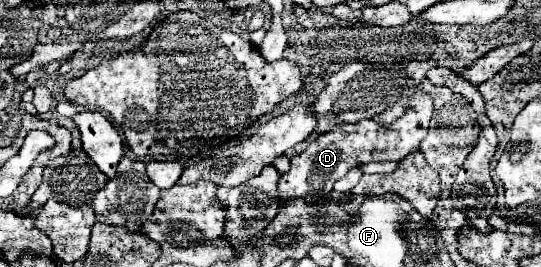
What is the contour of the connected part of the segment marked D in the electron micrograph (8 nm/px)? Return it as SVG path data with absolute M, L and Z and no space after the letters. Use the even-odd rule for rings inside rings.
M417 92L411 96L411 106L405 110L401 118L397 118L387 130L379 126L375 120L361 120L357 124L341 124L329 130L327 134L317 136L303 154L295 156L291 162L291 170L279 180L277 194L281 202L291 198L303 198L307 204L315 204L333 190L331 182L337 182L345 176L353 166L363 166L367 162L381 160L403 160L405 154L419 148L419 142L427 136L429 120L433 114L433 100L425 92Z

